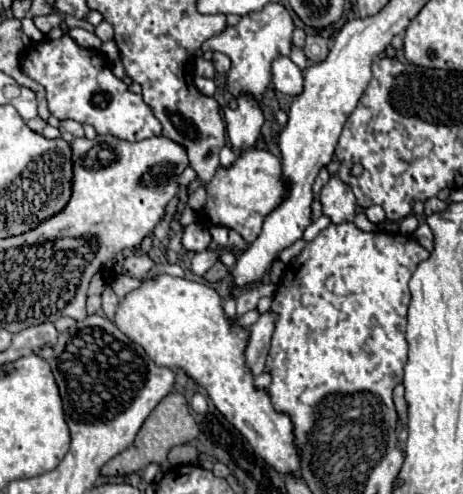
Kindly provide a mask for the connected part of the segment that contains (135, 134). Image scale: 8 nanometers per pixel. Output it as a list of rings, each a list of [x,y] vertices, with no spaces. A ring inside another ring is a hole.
[[[63,34],[59,40],[43,40],[29,46],[23,54],[21,70],[45,88],[49,110],[59,120],[71,118],[81,124],[91,124],[97,134],[111,134],[131,142],[161,134],[161,122],[157,122],[141,94],[133,94],[129,86],[111,72],[101,52],[77,46],[69,34]]]

